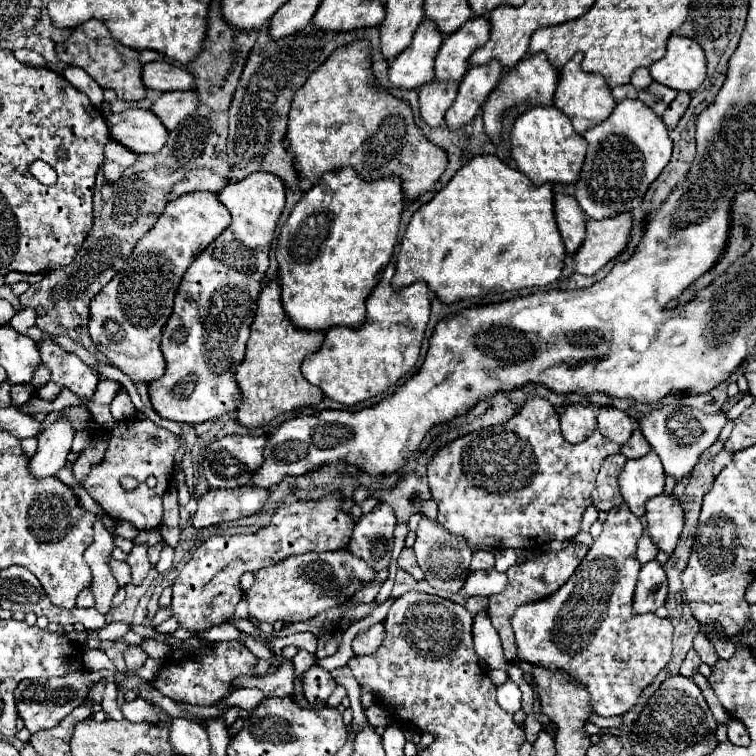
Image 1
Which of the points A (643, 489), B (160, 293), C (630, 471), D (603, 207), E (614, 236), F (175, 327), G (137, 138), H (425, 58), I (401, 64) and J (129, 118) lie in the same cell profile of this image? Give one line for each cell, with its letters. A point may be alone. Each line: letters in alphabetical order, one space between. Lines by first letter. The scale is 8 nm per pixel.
A C
B
D
E
F
G J
H I

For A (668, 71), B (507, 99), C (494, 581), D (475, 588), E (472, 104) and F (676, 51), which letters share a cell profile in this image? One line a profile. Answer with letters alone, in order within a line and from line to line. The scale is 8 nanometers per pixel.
A F
B
C D
E

